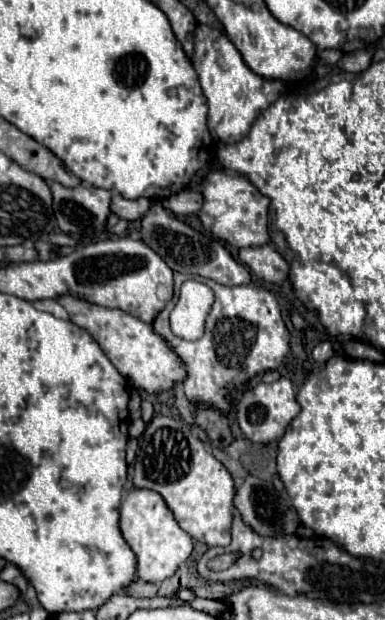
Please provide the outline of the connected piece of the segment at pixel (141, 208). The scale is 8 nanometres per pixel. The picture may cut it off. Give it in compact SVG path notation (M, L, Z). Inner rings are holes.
M118 191L112 193L112 213L116 213L116 215L122 217L122 219L128 219L128 221L142 219L142 217L148 213L150 205L152 205L152 201L146 199L146 197L126 199L126 197L122 197Z

